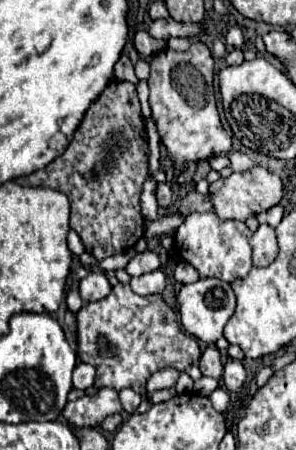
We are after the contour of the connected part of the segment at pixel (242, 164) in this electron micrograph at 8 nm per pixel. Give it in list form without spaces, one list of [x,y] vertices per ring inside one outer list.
[[[231,152],[229,160],[231,160],[233,172],[245,172],[245,170],[249,170],[249,168],[255,166],[255,162],[247,154],[243,154],[243,152]]]

